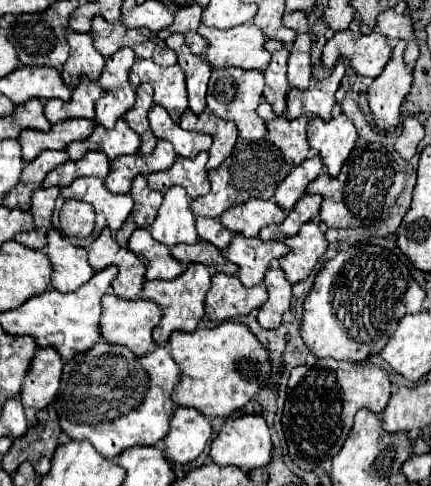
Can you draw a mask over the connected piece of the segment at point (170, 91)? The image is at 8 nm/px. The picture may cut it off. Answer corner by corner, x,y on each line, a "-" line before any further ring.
137,59
129,69
129,83
133,87
149,83
153,87
153,103
169,111
171,119
179,123
179,117
187,109
185,73
179,65
161,67
149,59

